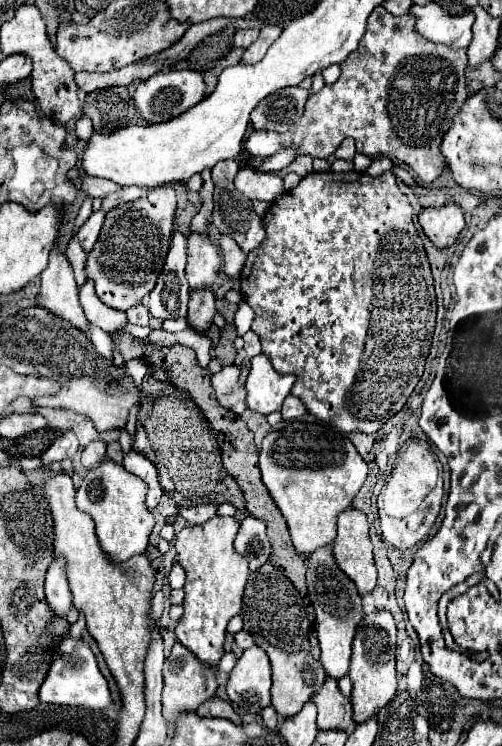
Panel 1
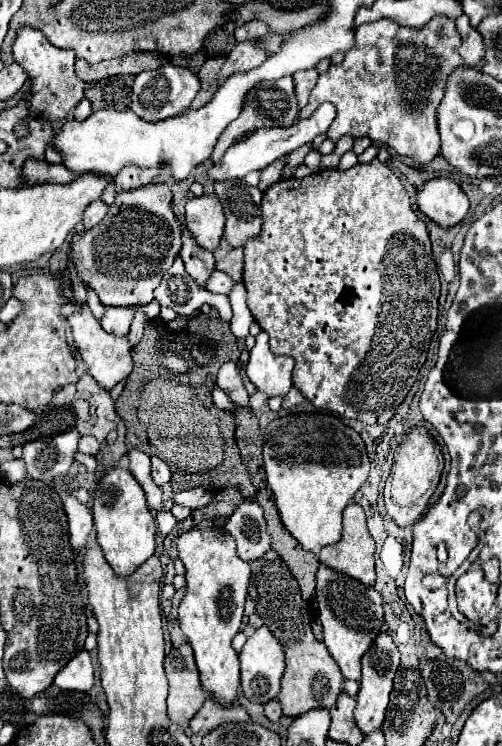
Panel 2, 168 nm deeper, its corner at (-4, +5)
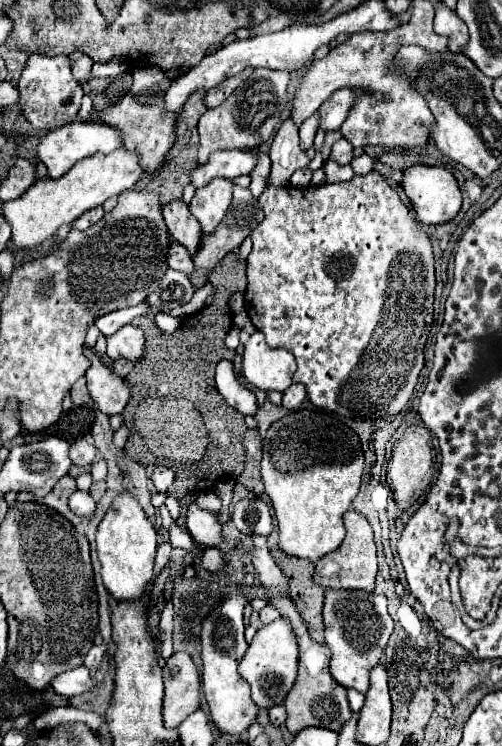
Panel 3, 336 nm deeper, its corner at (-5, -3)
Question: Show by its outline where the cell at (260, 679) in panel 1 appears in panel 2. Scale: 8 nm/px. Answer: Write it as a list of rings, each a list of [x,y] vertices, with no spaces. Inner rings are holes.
[[[261,625],[247,639],[247,643],[243,645],[243,649],[239,653],[239,661],[241,661],[241,689],[249,701],[265,705],[267,701],[271,701],[279,695],[281,677],[285,673],[285,651],[267,625]]]

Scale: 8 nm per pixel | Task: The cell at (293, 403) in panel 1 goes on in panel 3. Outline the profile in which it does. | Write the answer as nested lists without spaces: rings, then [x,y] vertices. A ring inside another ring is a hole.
[[[292,383],[286,391],[284,391],[284,399],[282,399],[282,405],[286,409],[296,409],[304,403],[306,399],[306,389],[300,385],[300,383]]]

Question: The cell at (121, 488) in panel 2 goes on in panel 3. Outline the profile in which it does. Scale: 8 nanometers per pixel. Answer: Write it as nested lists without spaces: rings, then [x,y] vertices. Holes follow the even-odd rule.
[[[126,491],[118,493],[96,531],[96,551],[102,565],[102,579],[114,599],[138,599],[142,595],[152,577],[156,547],[156,529],[146,519],[140,503]]]

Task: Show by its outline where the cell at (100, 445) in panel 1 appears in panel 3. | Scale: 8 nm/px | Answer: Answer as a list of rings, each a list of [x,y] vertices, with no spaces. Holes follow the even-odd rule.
[[[78,439],[72,443],[70,447],[70,459],[74,465],[80,465],[80,467],[88,467],[92,465],[96,457],[96,447],[92,445],[92,441],[88,439]]]

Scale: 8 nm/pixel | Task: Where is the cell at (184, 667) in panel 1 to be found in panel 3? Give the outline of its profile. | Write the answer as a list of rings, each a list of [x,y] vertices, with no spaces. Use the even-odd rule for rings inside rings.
[[[174,653],[164,665],[164,725],[178,727],[190,713],[200,709],[200,677],[188,653]]]

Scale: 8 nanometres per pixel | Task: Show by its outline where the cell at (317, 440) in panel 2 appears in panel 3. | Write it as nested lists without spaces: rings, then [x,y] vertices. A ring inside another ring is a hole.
[[[300,409],[290,413],[284,419],[278,419],[270,425],[264,441],[262,441],[264,457],[262,457],[262,481],[264,491],[272,501],[278,531],[280,531],[280,549],[288,555],[302,557],[308,561],[318,561],[326,553],[332,553],[344,541],[344,513],[348,511],[352,499],[360,491],[362,473],[364,473],[364,453],[360,439],[354,429],[346,427],[338,421],[336,415],[322,409]]]

